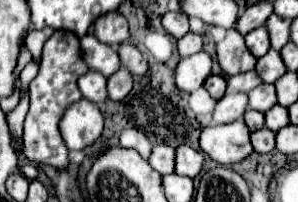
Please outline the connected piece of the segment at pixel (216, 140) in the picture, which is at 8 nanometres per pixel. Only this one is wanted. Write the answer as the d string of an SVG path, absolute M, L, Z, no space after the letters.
M243 120L223 124L223 126L203 128L199 144L209 158L213 158L223 166L239 162L253 152L249 142L249 130Z

